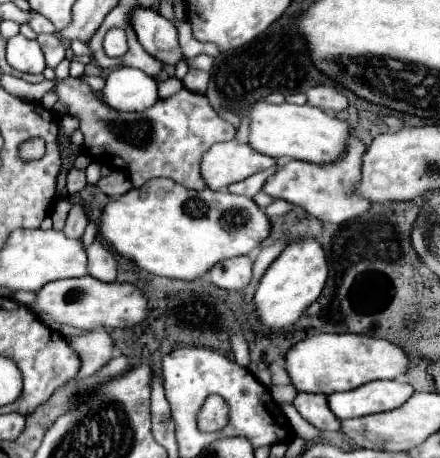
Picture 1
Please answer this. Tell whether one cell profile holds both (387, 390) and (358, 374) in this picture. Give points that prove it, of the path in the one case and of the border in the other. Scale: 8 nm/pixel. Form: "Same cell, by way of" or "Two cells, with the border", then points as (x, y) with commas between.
Two cells, with the border (327, 396), (330, 395), (330, 393), (351, 391), (352, 389), (356, 389), (356, 387), (364, 386), (364, 383), (369, 383), (370, 381), (400, 379)

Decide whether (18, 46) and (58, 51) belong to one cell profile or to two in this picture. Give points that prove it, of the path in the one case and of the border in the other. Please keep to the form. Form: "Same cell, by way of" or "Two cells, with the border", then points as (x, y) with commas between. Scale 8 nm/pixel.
Two cells, with the border (35, 40), (40, 44), (40, 47), (44, 52), (45, 62), (47, 66)

